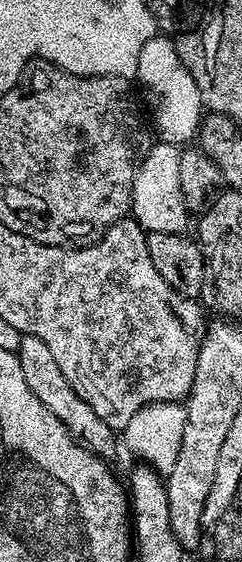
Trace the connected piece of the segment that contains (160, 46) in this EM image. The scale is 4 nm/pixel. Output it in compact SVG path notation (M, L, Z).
M156 34L144 44L137 58L136 78L146 90L150 106L149 110L147 104L148 112L149 115L150 112L152 114L150 118L157 139L177 146L187 145L190 139L193 141L201 127L204 107L200 100L199 88L189 75L188 68L185 68L183 61L180 60L171 37L164 38L161 34Z

